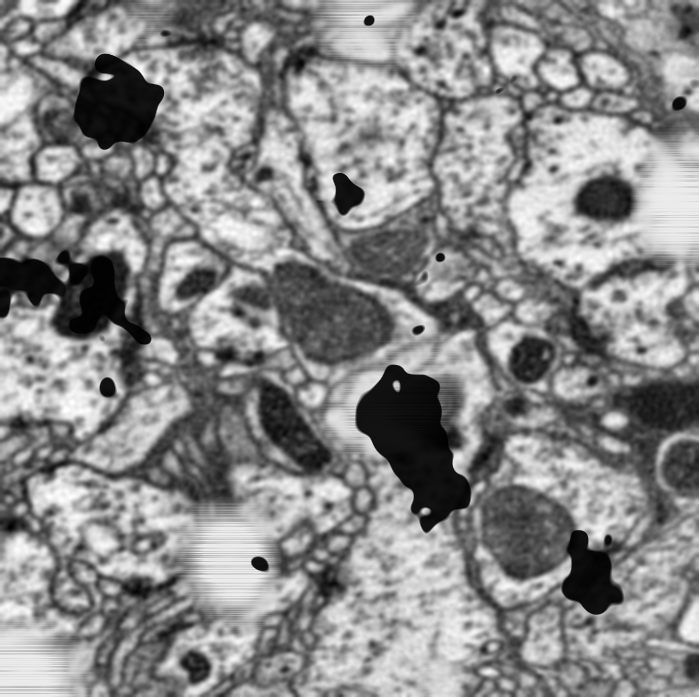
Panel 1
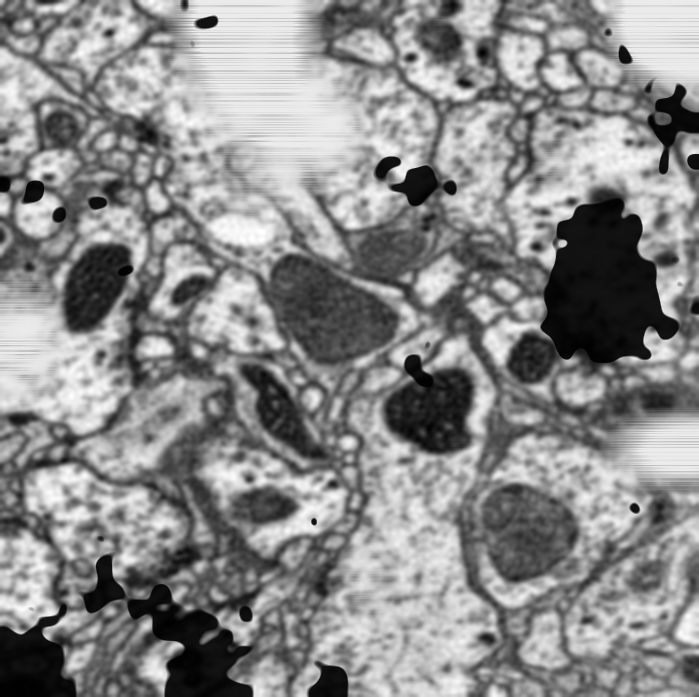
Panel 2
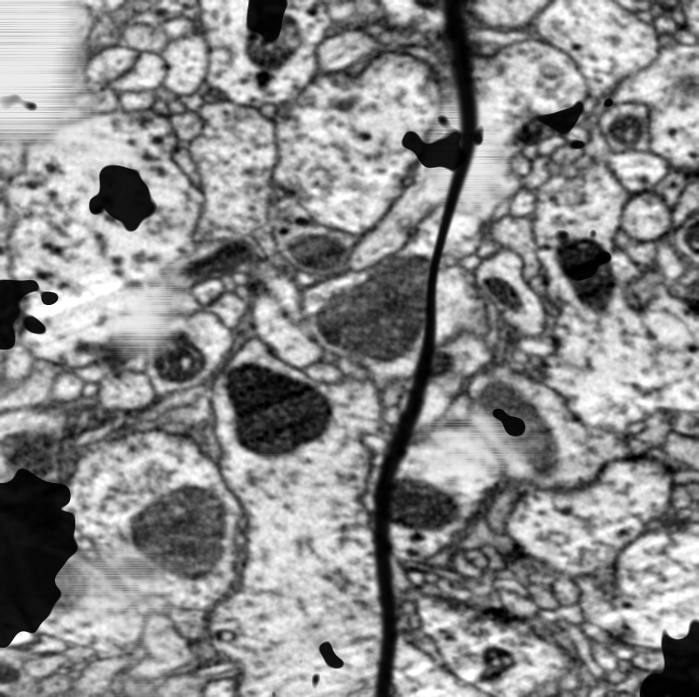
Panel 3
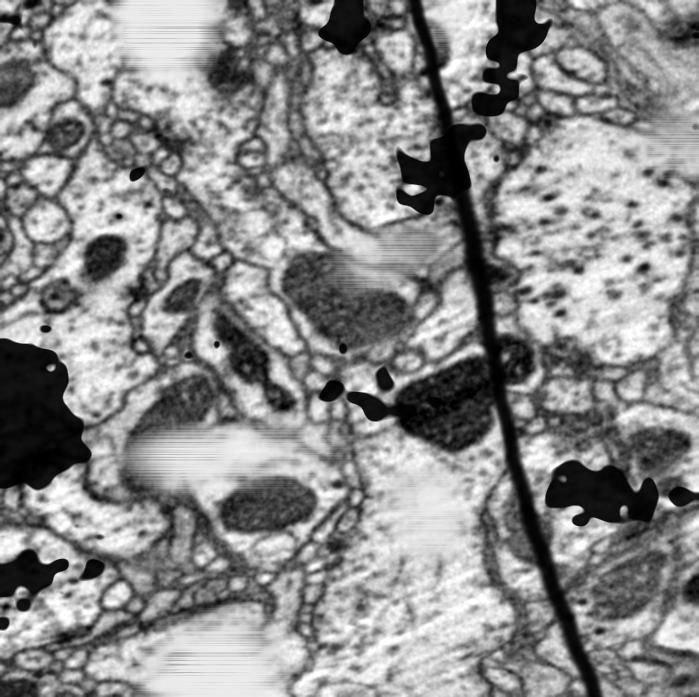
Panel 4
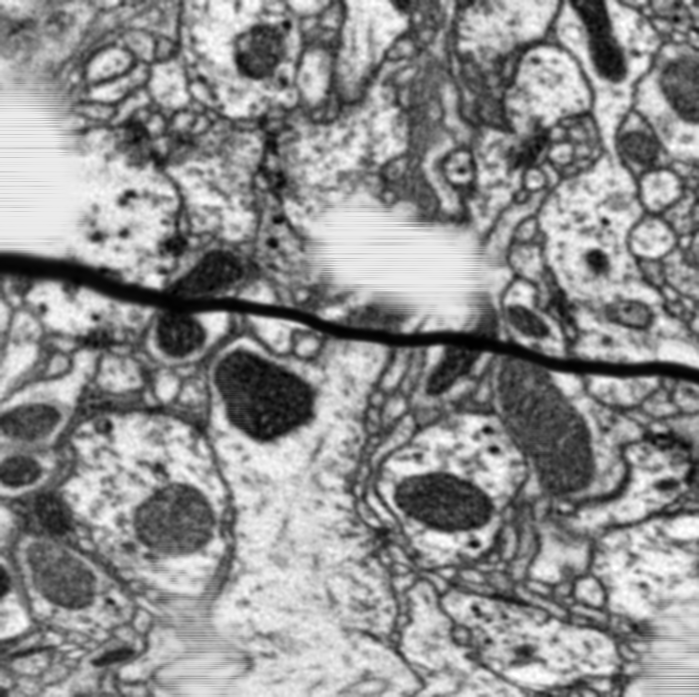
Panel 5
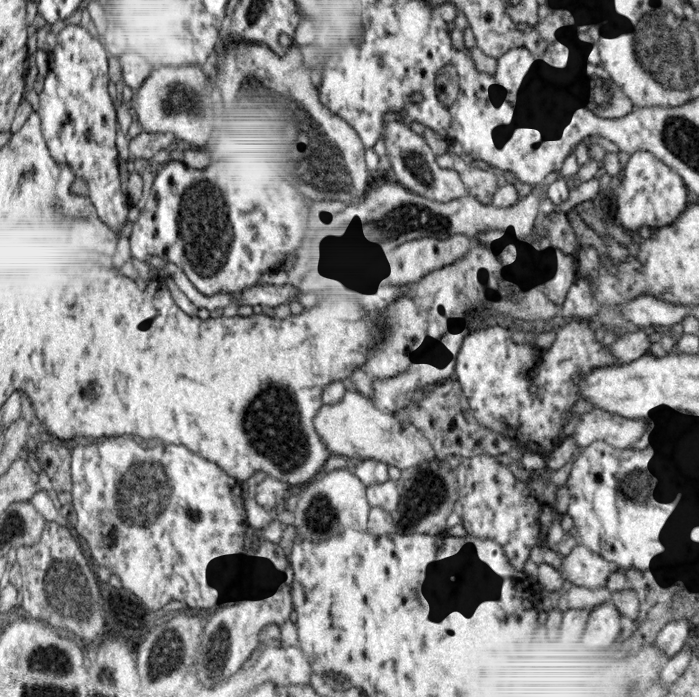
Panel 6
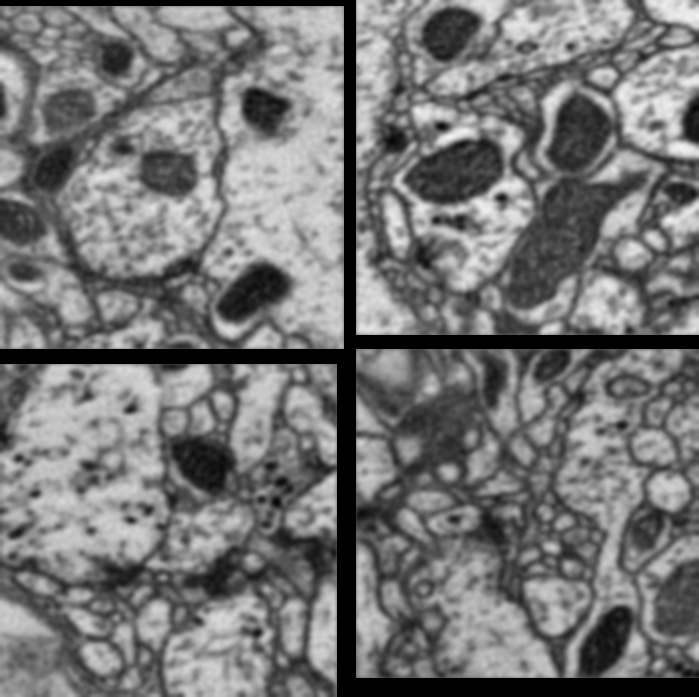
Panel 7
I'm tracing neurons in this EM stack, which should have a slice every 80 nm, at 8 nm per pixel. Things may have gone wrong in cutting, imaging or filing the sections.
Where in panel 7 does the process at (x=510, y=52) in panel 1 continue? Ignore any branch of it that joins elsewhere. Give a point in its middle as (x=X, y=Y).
(x=154, y=622)

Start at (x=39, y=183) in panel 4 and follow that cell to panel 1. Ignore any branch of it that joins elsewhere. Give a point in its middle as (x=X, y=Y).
(x=54, y=164)

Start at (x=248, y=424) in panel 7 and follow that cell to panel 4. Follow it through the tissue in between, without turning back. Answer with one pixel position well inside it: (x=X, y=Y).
(x=459, y=313)

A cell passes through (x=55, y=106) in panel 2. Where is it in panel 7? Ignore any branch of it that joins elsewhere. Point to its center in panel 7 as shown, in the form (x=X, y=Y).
(x=649, y=531)

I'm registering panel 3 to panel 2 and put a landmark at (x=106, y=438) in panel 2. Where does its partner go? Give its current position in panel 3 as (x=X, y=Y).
(x=582, y=437)

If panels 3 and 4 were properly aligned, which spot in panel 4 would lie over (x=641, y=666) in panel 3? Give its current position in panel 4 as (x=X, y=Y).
(x=42, y=666)

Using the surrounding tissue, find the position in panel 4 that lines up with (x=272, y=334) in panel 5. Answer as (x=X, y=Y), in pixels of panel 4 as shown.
(x=449, y=343)

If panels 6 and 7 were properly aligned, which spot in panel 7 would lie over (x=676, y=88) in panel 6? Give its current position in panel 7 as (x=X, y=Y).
(x=662, y=613)

